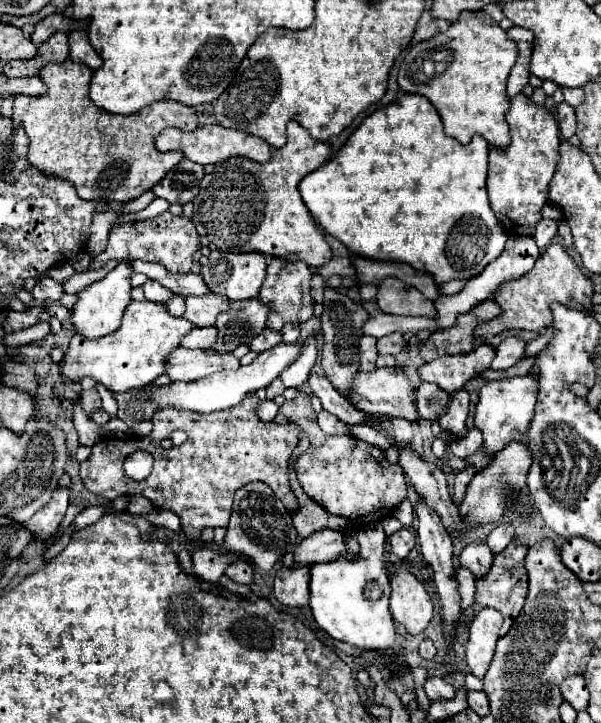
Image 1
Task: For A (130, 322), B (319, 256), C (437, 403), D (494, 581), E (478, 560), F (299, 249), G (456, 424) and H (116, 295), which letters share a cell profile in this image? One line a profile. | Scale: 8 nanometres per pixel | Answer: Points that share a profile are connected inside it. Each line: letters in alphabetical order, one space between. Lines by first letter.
A
B F
C
D
E
G
H

